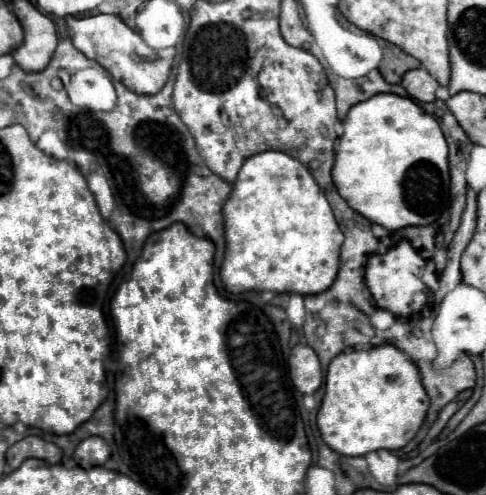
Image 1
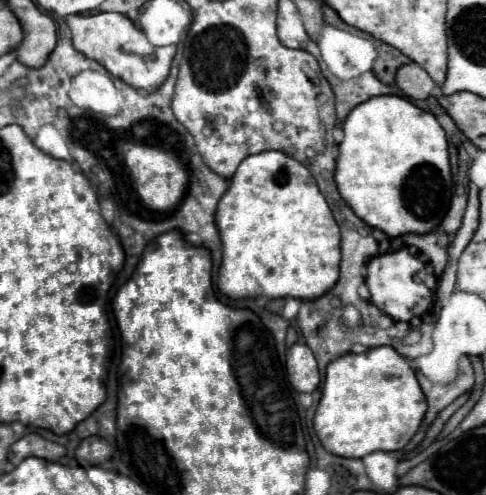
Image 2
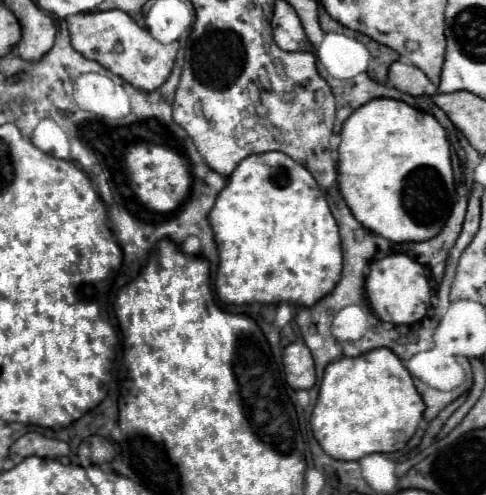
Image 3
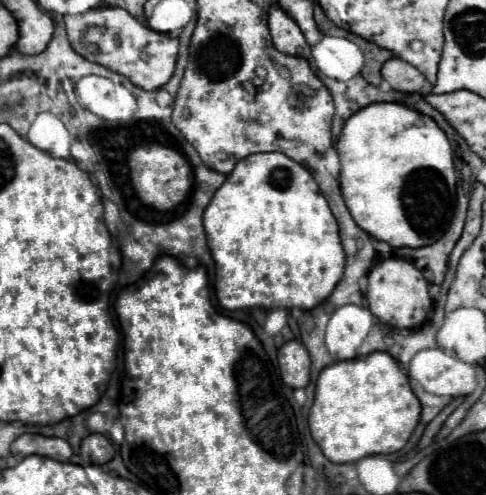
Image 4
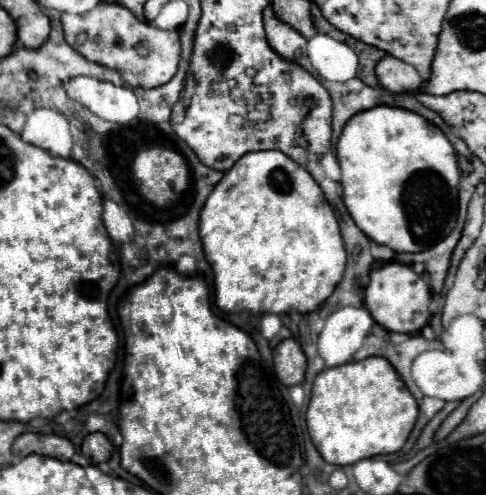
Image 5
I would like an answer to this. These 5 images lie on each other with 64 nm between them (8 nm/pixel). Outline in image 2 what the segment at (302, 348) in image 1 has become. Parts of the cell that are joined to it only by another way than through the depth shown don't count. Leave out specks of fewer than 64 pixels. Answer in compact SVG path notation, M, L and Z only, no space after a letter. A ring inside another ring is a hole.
M296 342L286 352L286 374L296 392L312 392L320 384L318 364L304 342Z

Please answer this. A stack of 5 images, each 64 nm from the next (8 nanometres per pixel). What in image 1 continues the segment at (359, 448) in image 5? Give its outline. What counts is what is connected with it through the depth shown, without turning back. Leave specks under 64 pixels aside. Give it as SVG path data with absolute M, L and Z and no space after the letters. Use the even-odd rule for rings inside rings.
M392 344L374 346L368 350L348 350L338 354L326 372L326 394L316 416L316 424L326 446L344 456L364 456L374 450L400 450L404 448L420 430L426 410L428 396L420 382L420 372L416 364Z

